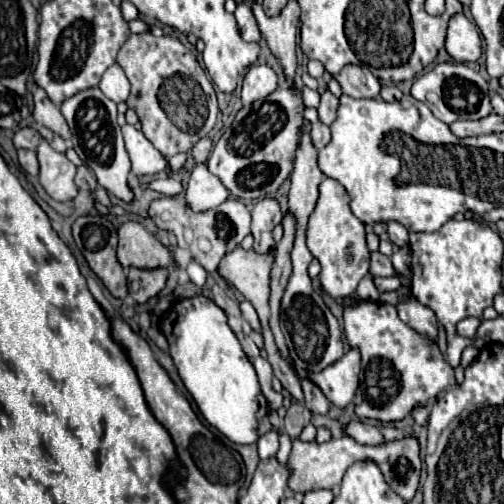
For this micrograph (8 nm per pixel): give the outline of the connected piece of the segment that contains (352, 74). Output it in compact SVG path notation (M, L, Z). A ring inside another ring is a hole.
M347 64L337 76L343 94L351 98L377 98L379 96L379 80L369 72L369 68Z

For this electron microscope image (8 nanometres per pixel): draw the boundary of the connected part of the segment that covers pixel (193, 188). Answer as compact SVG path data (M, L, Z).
M195 164L189 176L185 198L195 212L203 212L223 204L229 198L229 192L227 188L223 188L223 182L217 176L211 176L211 172L207 172L205 164Z

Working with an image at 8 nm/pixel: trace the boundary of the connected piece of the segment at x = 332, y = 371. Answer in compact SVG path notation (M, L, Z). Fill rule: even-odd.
M349 348L343 354L343 358L339 358L321 372L295 368L295 374L299 378L309 378L313 384L317 384L325 398L339 408L347 406L353 400L355 390L359 386L359 372L361 372L359 348Z

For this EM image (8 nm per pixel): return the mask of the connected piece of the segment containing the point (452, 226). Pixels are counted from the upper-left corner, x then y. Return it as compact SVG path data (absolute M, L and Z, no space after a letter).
M451 218L437 232L411 232L411 294L425 306L429 306L447 332L447 356L445 360L457 368L461 352L471 340L457 334L457 322L467 316L481 316L487 306L493 306L495 294L503 290L501 260L503 242L499 234L477 220Z

